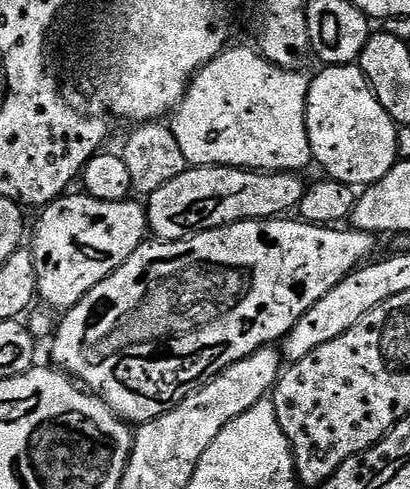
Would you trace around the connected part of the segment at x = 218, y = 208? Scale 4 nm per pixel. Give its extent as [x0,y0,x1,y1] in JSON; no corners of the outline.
[145,165,307,241]

